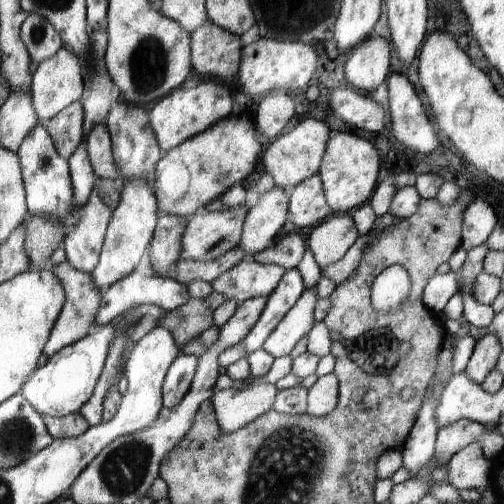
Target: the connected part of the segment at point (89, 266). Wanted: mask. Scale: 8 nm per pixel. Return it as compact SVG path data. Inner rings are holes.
M96 182L83 206L76 228L65 236L62 246L67 261L76 269L88 274L96 268L105 239L105 232L113 210L99 195Z

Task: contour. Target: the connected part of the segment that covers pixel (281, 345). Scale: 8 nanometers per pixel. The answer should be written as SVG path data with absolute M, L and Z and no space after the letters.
M317 284L313 289L305 288L296 304L280 320L277 327L268 334L261 348L270 356L281 357L289 355L298 340L306 334L316 322L314 320L314 306L316 306Z

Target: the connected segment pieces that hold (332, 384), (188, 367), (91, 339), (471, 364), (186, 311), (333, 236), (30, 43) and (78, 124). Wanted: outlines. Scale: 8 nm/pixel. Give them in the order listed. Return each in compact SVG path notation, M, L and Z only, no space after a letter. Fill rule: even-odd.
M332 373L317 378L307 390L307 412L313 417L321 417L334 410L337 405L339 380Z
M179 354L168 367L161 388L164 407L176 406L186 396L193 381L198 359L199 356Z
M138 307L128 310L129 314L122 314L118 320L110 325L104 325L98 332L88 334L78 342L64 347L56 355L52 355L44 366L39 366L30 376L26 383L23 384L21 393L27 398L27 401L44 417L61 417L67 414L80 412L83 404L93 395L94 387L97 385L101 372L105 363L106 353L110 346L110 341L115 337L115 326L124 319L130 319L133 326L138 324L138 321L143 316L145 307Z
M486 333L480 337L465 368L466 375L471 378L471 381L476 381L480 385L495 367L502 350L500 341L494 333Z
M215 290L205 299L190 297L186 304L165 312L158 325L167 328L174 337L179 350L182 350L193 338L212 326L213 311L226 300Z
M351 214L332 215L330 219L324 220L318 228L313 228L309 232L309 245L321 272L324 271L329 264L338 262L338 260L344 256L344 253L352 246L352 244L356 242L359 235L356 227L354 226Z
M30 13L20 25L20 36L28 49L30 60L39 62L54 56L63 45L59 32L46 17Z
M77 100L70 107L64 107L54 119L47 124L47 131L56 144L58 152L68 160L84 139L83 118L86 113L83 111L83 100Z

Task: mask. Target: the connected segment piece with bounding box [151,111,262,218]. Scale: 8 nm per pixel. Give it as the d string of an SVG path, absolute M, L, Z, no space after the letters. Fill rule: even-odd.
M242 111L236 116L232 115L227 116L226 119L220 119L218 123L208 127L203 133L185 140L178 147L171 148L167 155L155 164L151 173L154 181L152 182L154 192L156 192L158 200L158 214L190 218L196 208L207 206L214 199L220 198L224 190L228 186L232 186L236 180L248 176L258 162L258 156L260 156L258 150L262 150L262 144L256 136L252 118L248 118L248 114L242 114Z

